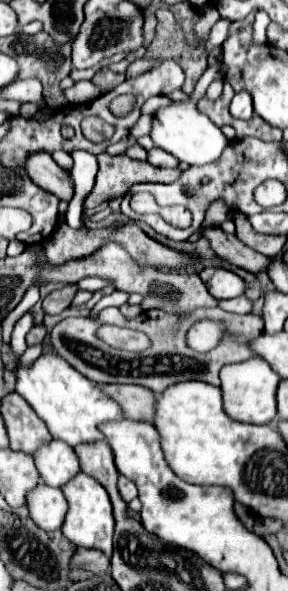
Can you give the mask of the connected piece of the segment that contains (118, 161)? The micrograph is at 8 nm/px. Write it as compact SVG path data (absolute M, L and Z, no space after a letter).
M126 153L122 155L98 155L98 175L92 191L86 197L86 209L100 205L102 201L110 201L114 197L122 197L134 183L154 181L154 183L170 184L180 179L182 171L176 169L158 169L148 161L130 159Z

